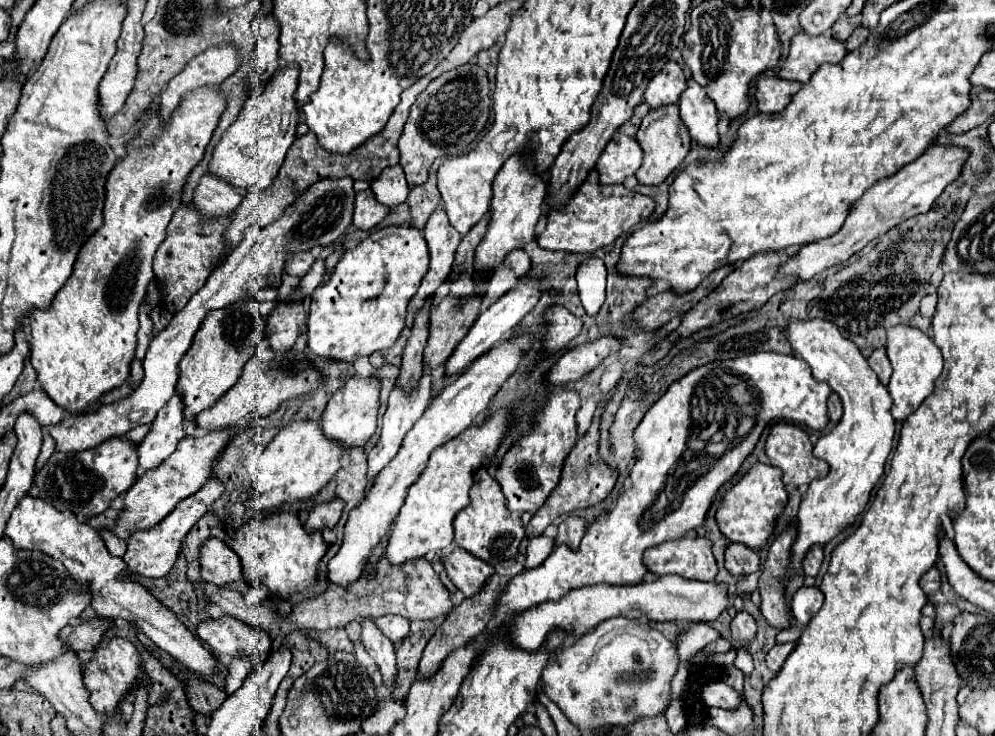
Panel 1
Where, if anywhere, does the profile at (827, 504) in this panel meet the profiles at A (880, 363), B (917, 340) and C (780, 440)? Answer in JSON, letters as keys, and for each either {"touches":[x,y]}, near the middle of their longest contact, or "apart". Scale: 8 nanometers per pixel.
{"A":{"touches":[874,372]},"B":{"touches":[891,403]},"C":{"touches":[824,461]}}

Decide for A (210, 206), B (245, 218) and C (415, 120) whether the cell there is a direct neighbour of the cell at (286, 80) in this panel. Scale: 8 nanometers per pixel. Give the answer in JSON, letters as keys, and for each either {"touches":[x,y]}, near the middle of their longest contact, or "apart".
{"A":{"touches":[227,181]},"B":{"touches":[278,170]},"C":"apart"}

